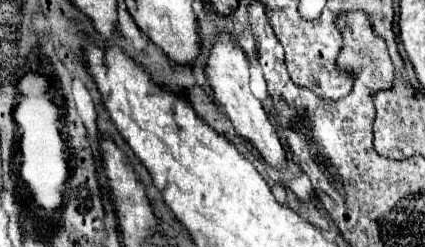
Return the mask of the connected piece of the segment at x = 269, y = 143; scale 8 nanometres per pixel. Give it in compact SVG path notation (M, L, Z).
M219 32L217 34L217 42L211 50L209 62L207 62L207 80L213 86L215 98L221 102L225 114L229 116L229 120L235 126L235 132L245 138L249 144L253 144L253 148L261 154L261 158L275 170L281 170L287 166L287 156L285 150L279 142L277 130L273 128L273 124L269 122L269 116L263 108L263 104L251 94L249 88L249 62L245 58L245 54L241 52L241 48L229 38L229 34Z

